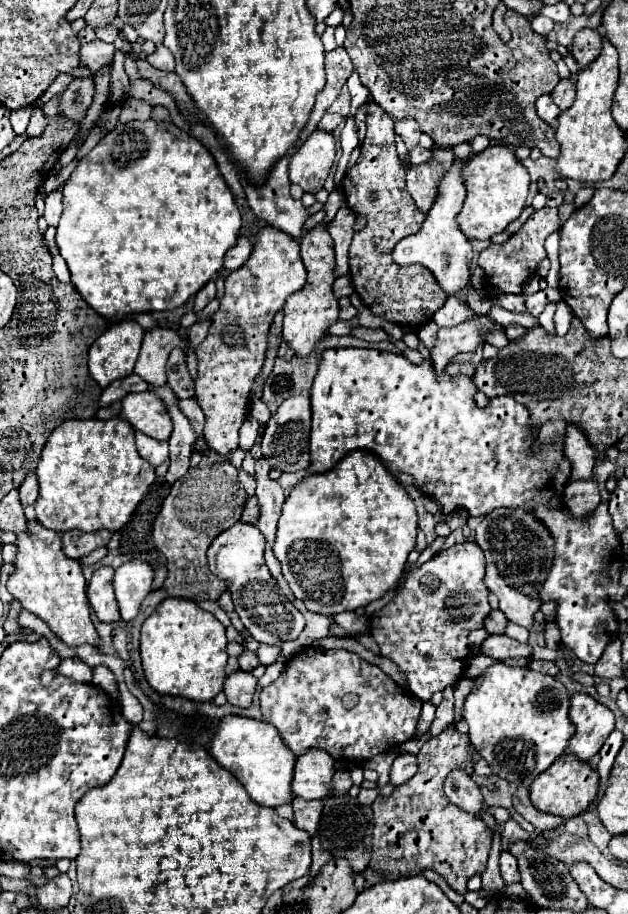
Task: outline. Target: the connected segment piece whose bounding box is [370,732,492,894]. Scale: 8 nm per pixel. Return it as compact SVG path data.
M460 732L432 736L418 752L418 772L408 782L396 786L390 796L378 796L374 800L370 868L384 872L386 880L412 876L428 868L438 872L452 890L466 894L468 878L484 872L492 844L490 828L476 814L448 802L442 790L442 782L454 766L472 772L472 762L466 752L468 742L468 736Z

